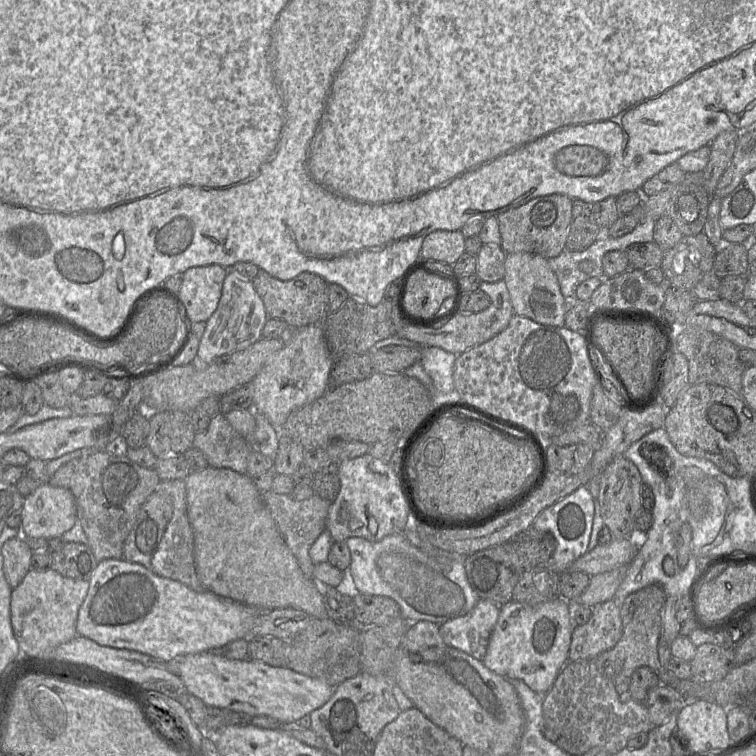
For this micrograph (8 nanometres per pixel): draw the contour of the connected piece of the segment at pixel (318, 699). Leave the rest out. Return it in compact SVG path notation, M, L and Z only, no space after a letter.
M202 652L174 660L177 660L177 674L185 690L201 699L207 707L229 709L252 717L269 716L285 723L297 722L323 706L335 688L291 669L270 666L249 658L234 660Z

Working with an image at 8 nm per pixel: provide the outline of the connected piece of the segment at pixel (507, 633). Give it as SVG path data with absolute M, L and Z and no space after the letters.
M561 597L535 605L511 600L500 606L482 663L494 673L522 680L531 690L544 695L568 662L574 628L569 603Z

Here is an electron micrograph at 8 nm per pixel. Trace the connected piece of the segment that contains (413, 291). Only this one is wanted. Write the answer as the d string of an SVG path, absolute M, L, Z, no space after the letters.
M418 271L408 281L404 305L415 320L428 321L440 312L443 302L453 292L452 282Z

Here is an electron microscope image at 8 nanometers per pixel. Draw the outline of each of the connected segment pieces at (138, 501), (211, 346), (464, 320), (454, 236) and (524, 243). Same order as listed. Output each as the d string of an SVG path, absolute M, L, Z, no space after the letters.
M96 451L73 459L60 467L47 482L70 490L77 506L77 518L98 561L122 559L124 542L133 528L143 503L157 488L161 479L155 468L145 468L127 456Z
M228 270L225 276L218 306L206 321L205 331L200 338L196 362L210 364L214 359L243 350L262 337L263 327L268 320L264 304L252 281L237 272Z
M491 303L488 308L480 312L459 313L438 329L418 328L403 324L394 336L410 340L420 347L438 347L459 355L499 334L508 326L514 314L512 305L493 306Z
M436 230L428 234L422 243L420 255L438 260L453 267L459 257L465 253L465 236L460 230Z
M563 194L533 198L522 205L496 216L501 235L501 247L506 253L527 252L547 259L556 257L566 248L569 227L573 220L572 199Z

